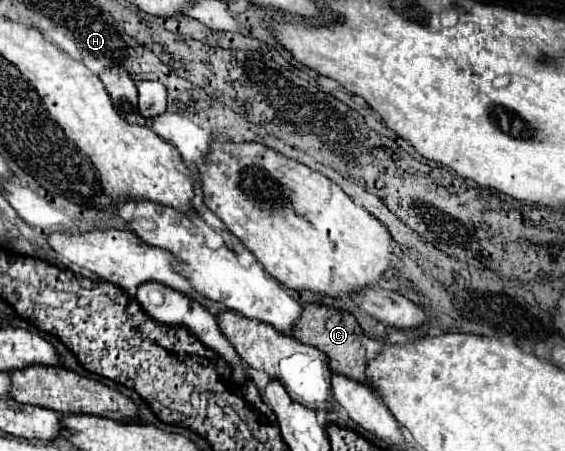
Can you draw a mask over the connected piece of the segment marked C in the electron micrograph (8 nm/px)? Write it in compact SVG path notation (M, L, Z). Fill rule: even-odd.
M306 303L306 305L302 305L302 315L294 329L296 329L296 331L292 331L294 339L298 339L304 345L312 345L312 347L320 349L328 357L330 369L334 369L336 373L348 375L360 383L368 383L368 379L364 375L366 361L368 361L366 349L360 345L362 329L348 311L332 309L332 307L318 305L318 303Z

